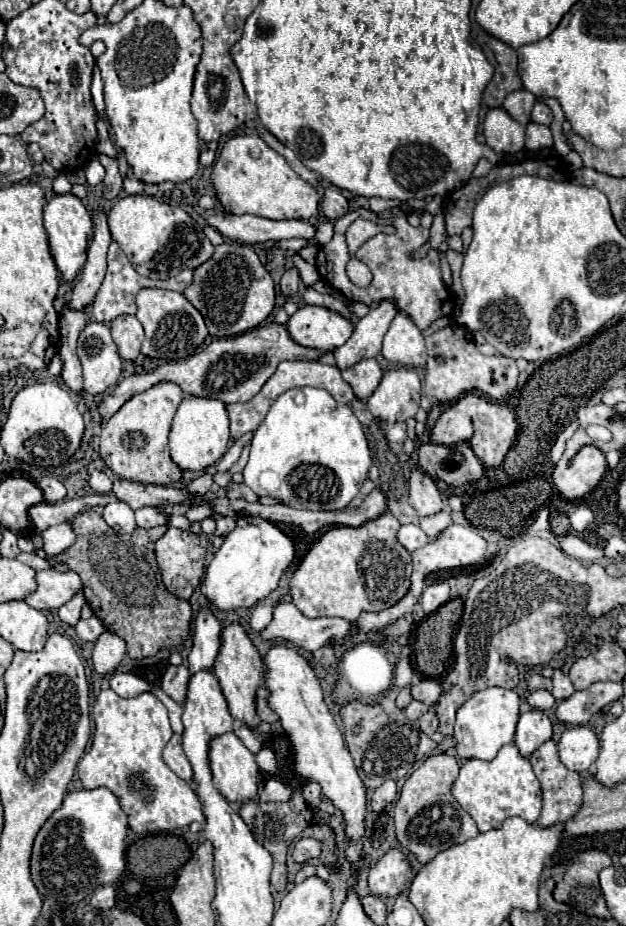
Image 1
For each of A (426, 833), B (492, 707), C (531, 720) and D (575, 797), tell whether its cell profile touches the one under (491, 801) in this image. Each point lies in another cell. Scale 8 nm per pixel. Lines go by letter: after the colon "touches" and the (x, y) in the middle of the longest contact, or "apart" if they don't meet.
A: touches (460, 804)
B: touches (488, 760)
C: touches (518, 750)
D: touches (540, 788)

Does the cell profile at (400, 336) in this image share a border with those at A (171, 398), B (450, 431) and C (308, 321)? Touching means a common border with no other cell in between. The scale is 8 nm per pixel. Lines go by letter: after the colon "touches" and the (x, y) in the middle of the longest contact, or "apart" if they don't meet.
A: apart
B: apart
C: apart

